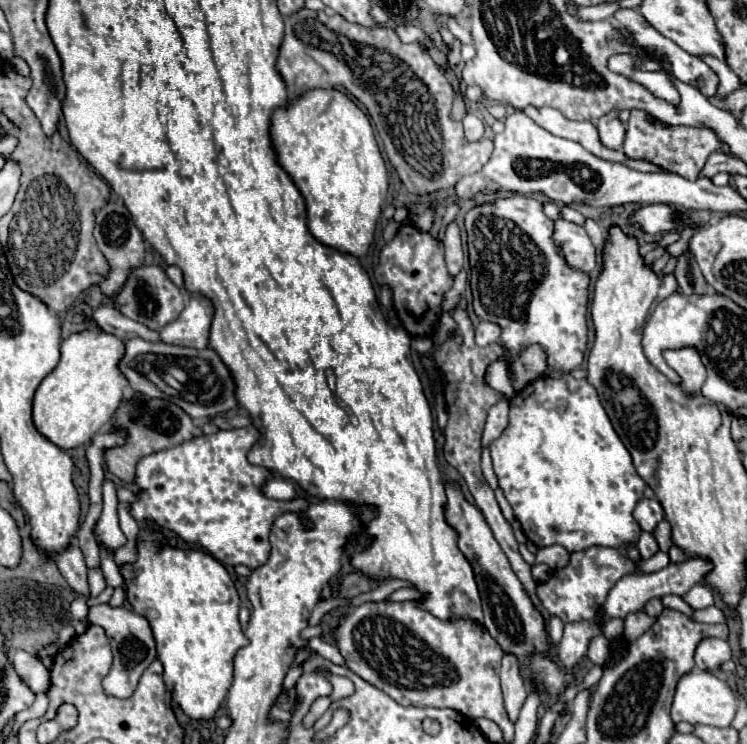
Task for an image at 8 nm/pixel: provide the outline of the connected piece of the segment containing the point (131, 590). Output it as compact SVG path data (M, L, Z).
M141 530L137 536L139 558L135 564L121 568L125 578L127 600L133 610L147 618L157 644L157 658L163 664L163 680L173 700L193 720L213 720L221 704L225 702L227 690L233 682L233 656L249 640L243 636L239 624L239 594L235 584L221 562L201 550L177 550L163 546L163 536L151 530Z

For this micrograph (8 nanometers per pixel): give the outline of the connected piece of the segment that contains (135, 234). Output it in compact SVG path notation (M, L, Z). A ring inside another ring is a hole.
M117 200L107 202L99 212L97 212L97 222L95 222L95 240L99 250L103 252L103 256L109 260L111 266L111 274L107 276L107 280L101 284L101 290L107 298L113 298L119 288L125 284L129 270L137 268L143 264L143 234L139 232L139 228L135 226L129 210Z

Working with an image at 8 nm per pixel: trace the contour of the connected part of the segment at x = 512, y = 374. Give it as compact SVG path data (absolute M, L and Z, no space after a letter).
M537 344L527 346L521 352L521 356L513 364L509 364L509 378L511 378L513 386L515 386L515 390L521 390L529 382L543 376L545 368L547 368L545 360L547 360L547 356Z

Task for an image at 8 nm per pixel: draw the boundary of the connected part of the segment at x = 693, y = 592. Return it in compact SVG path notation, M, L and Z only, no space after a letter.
M695 584L685 596L681 596L693 610L701 610L707 606L713 606L713 590L703 584Z

